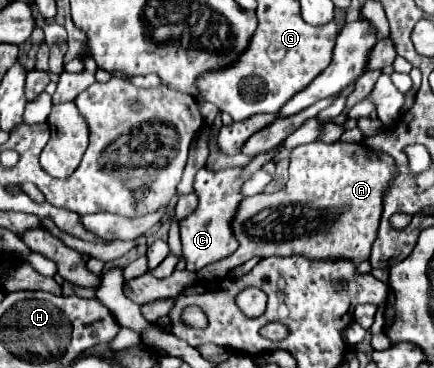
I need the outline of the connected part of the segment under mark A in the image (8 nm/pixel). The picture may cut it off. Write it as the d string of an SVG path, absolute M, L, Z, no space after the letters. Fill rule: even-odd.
M312 142L296 146L290 154L290 178L284 190L274 194L256 194L244 198L232 218L232 232L238 240L238 248L224 260L218 260L200 270L200 280L222 280L230 270L244 264L254 256L292 256L300 254L312 260L350 260L360 264L370 258L372 242L376 240L378 222L382 214L382 196L386 184L396 174L394 160L390 156L370 156L364 144L344 144L344 142ZM306 206L324 214L324 218L306 218Z

